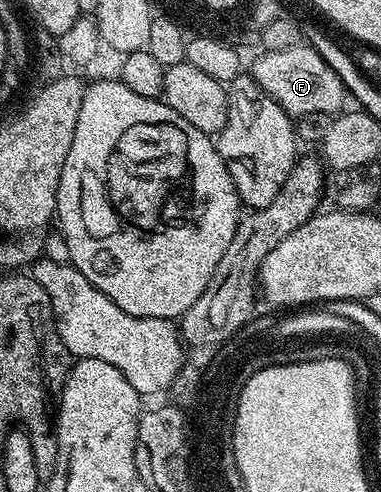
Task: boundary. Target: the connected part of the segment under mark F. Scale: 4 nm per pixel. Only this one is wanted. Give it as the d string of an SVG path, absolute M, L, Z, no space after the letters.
M310 45L280 51L263 51L260 56L249 68L250 74L261 85L261 89L269 93L269 97L276 99L287 110L288 115L298 117L305 113L324 111L337 116L344 110L343 102L348 101L349 94L341 77Z

